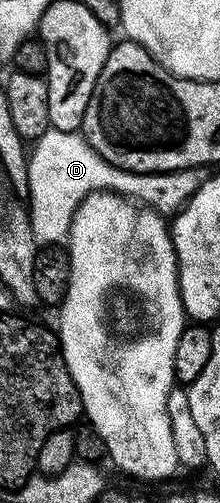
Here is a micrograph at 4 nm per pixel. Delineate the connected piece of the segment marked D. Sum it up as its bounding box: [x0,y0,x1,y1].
[26,129,202,245]

